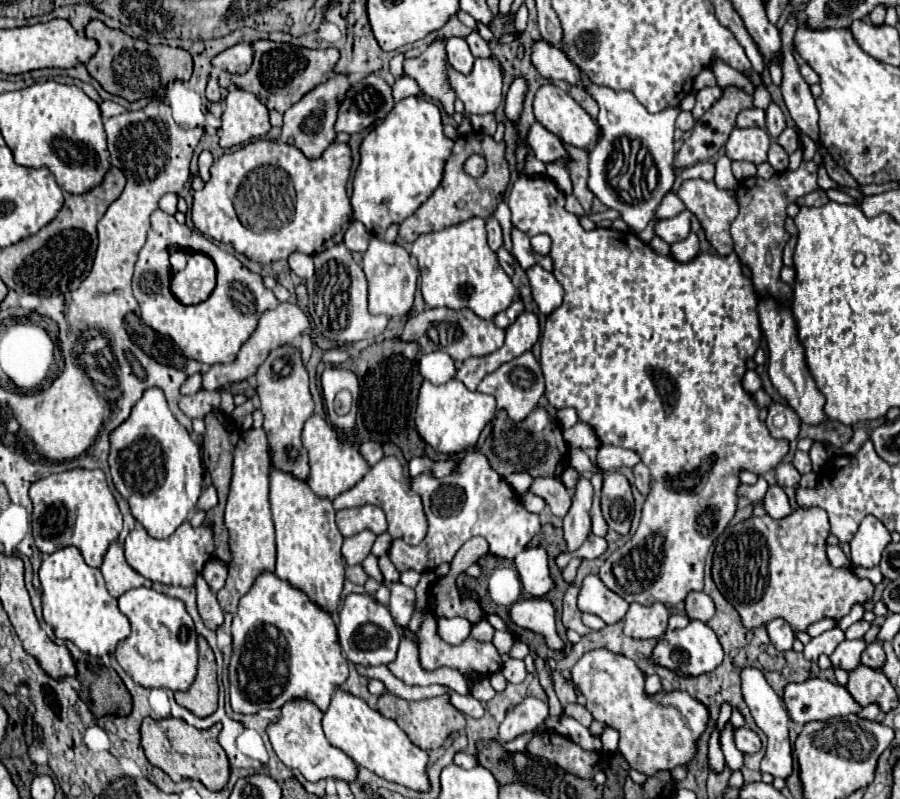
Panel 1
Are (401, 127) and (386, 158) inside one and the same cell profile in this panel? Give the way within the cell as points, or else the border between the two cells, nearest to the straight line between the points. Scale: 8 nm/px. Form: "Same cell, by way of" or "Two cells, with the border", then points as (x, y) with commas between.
Same cell, by way of (400, 150)

